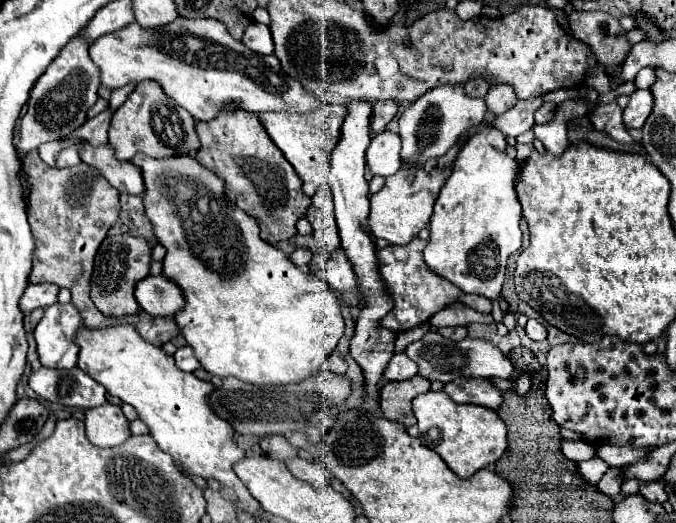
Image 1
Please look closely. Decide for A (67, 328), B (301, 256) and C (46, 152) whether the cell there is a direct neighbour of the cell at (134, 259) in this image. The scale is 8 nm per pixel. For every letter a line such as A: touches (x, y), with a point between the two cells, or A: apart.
A: apart
B: apart
C: apart

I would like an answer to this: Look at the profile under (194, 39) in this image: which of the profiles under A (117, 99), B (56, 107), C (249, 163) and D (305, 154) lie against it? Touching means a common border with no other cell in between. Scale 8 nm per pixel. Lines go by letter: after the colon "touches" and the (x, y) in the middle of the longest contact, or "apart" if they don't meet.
A: touches (124, 85)
B: touches (94, 63)
C: touches (228, 109)
D: touches (291, 111)

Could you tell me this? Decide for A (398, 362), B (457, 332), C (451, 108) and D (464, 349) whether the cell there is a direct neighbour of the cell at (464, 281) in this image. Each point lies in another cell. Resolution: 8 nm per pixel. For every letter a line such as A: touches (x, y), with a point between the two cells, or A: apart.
A: apart
B: apart
C: touches (478, 128)
D: apart

